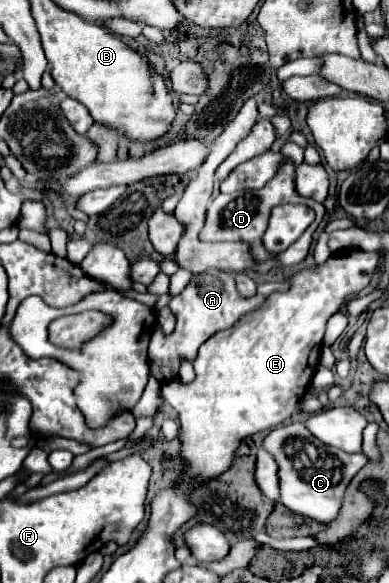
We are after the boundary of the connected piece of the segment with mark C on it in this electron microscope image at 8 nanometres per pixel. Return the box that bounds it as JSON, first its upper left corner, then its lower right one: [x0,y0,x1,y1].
[263,422,367,522]

